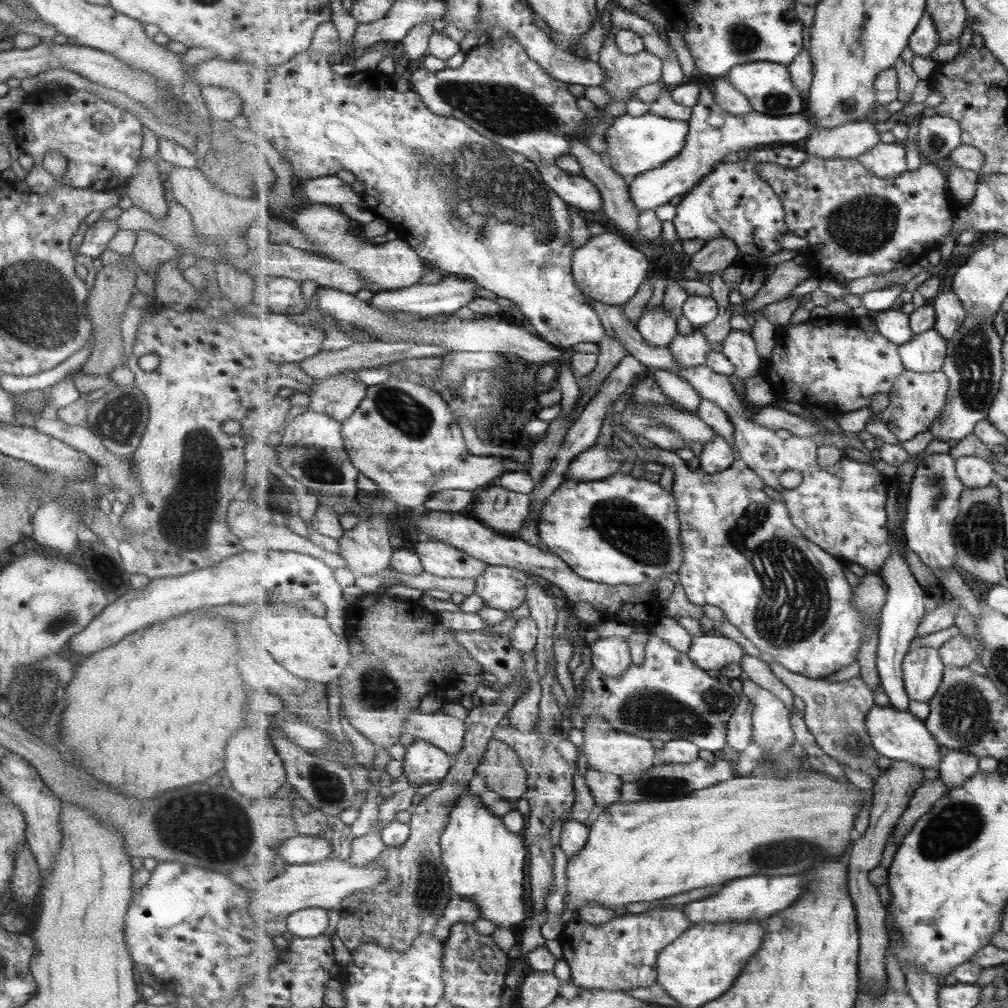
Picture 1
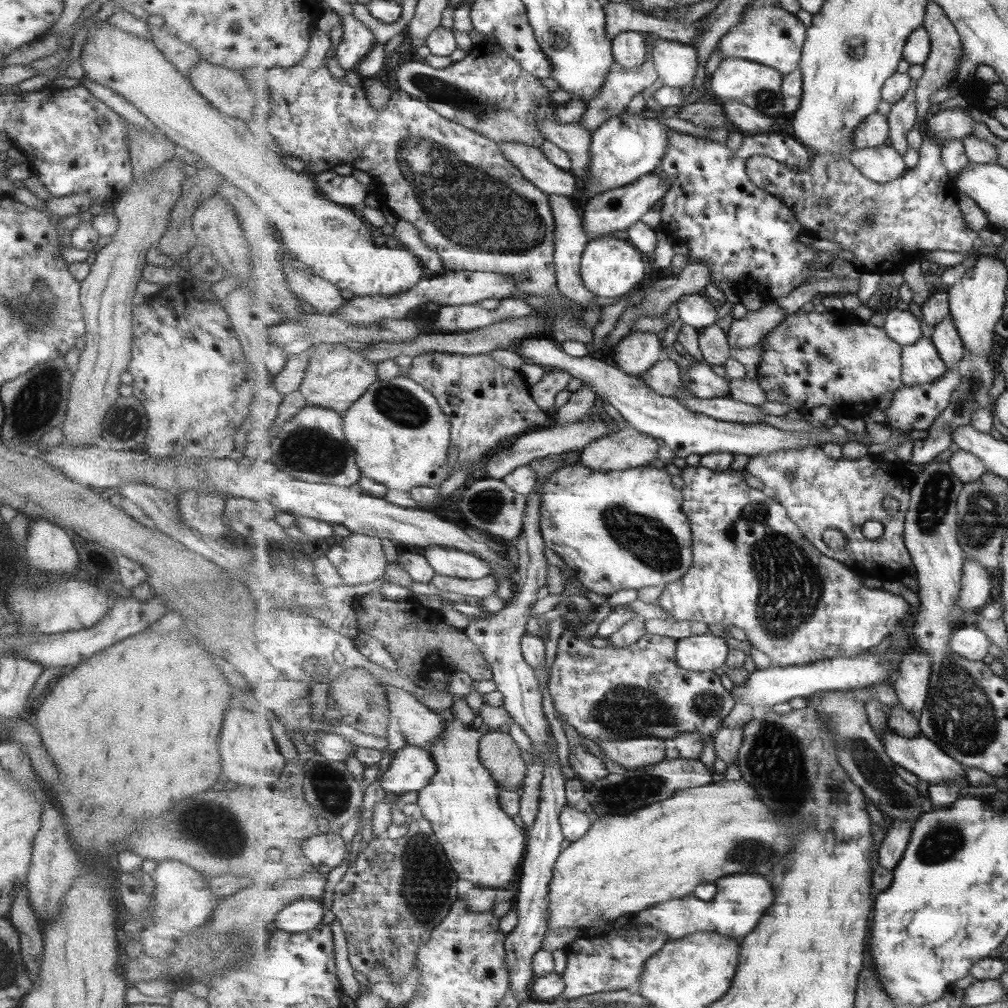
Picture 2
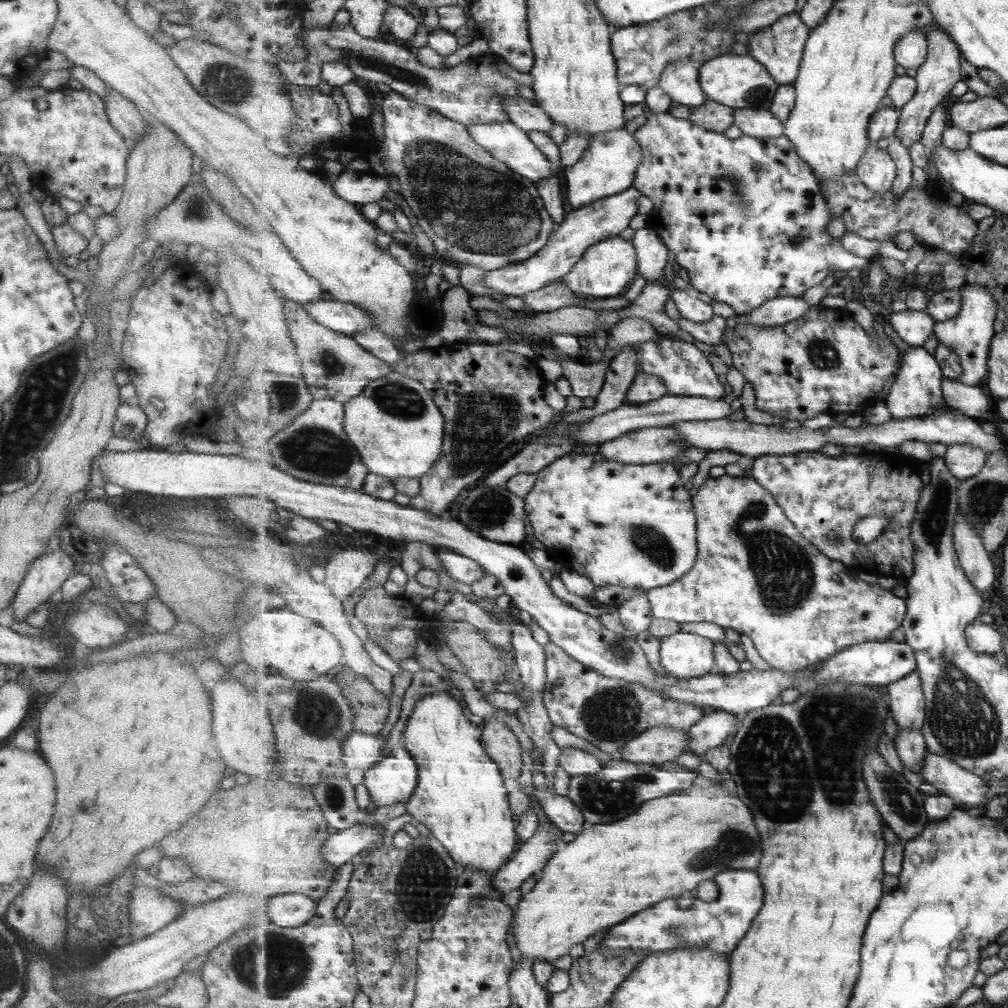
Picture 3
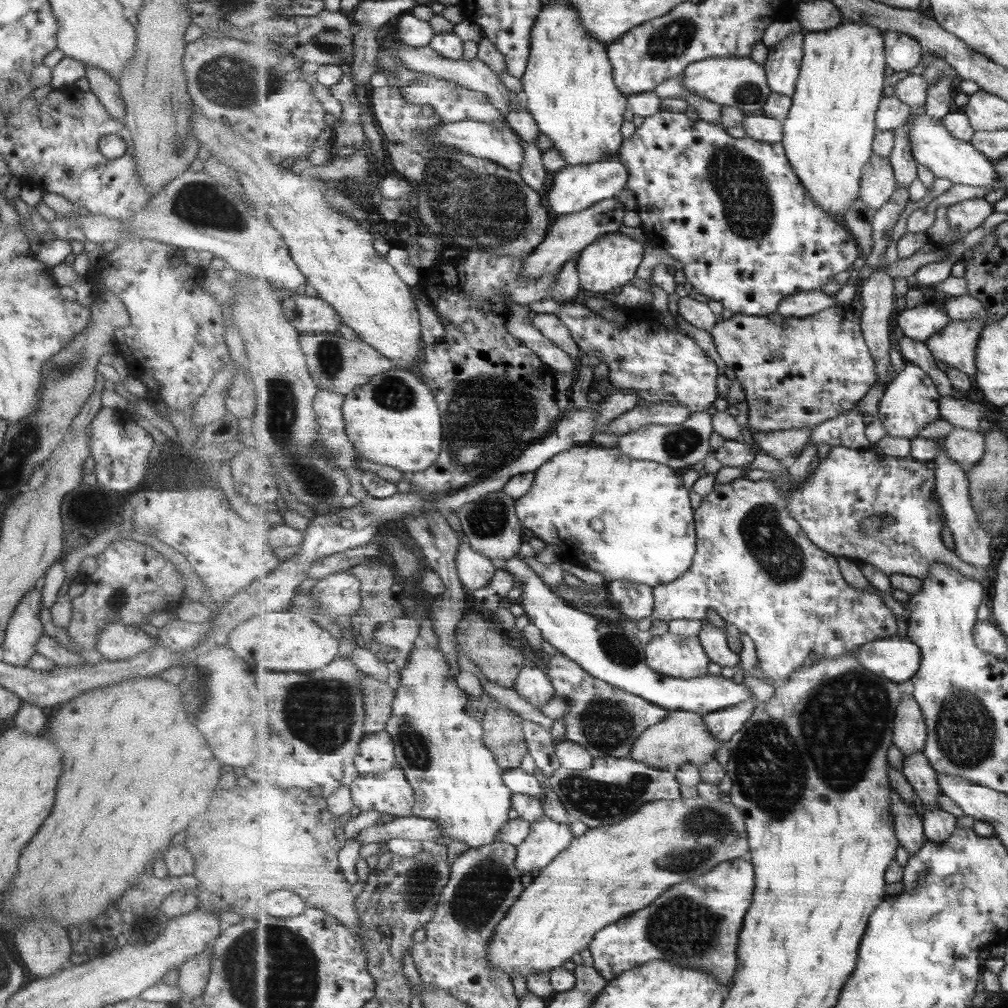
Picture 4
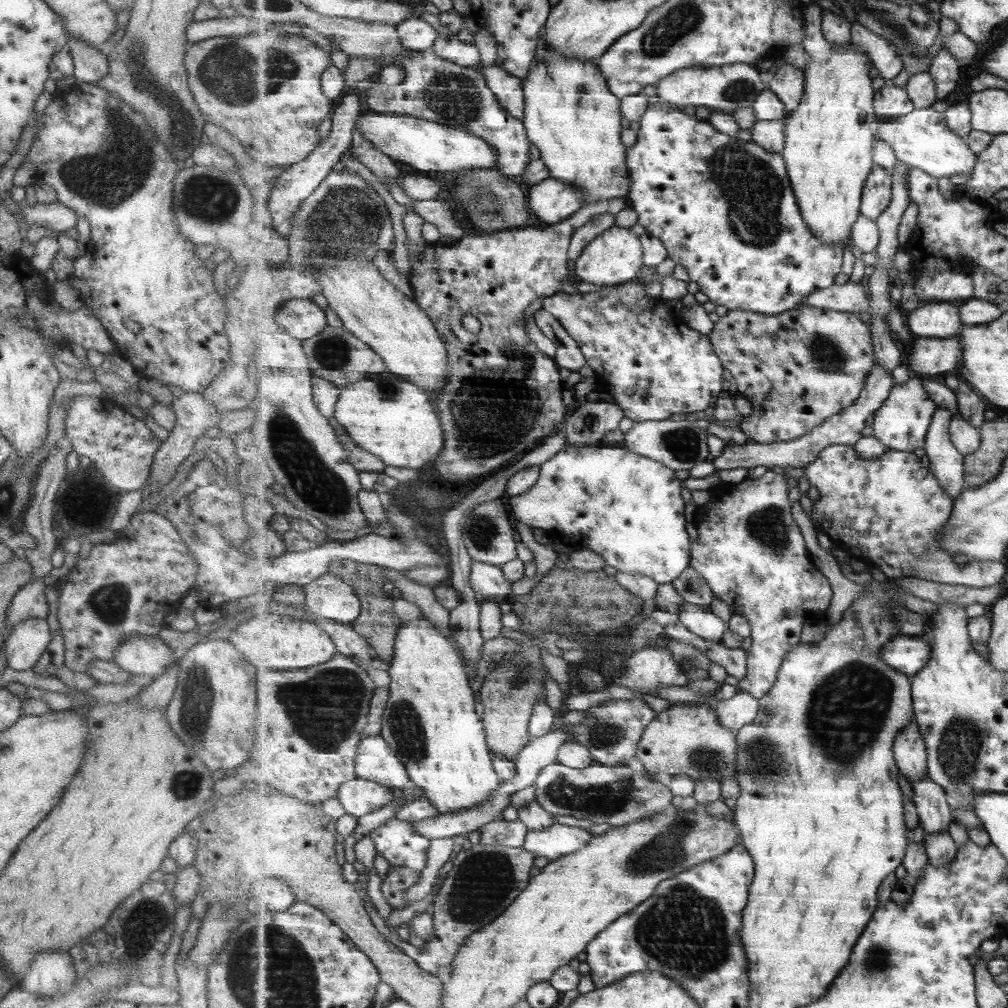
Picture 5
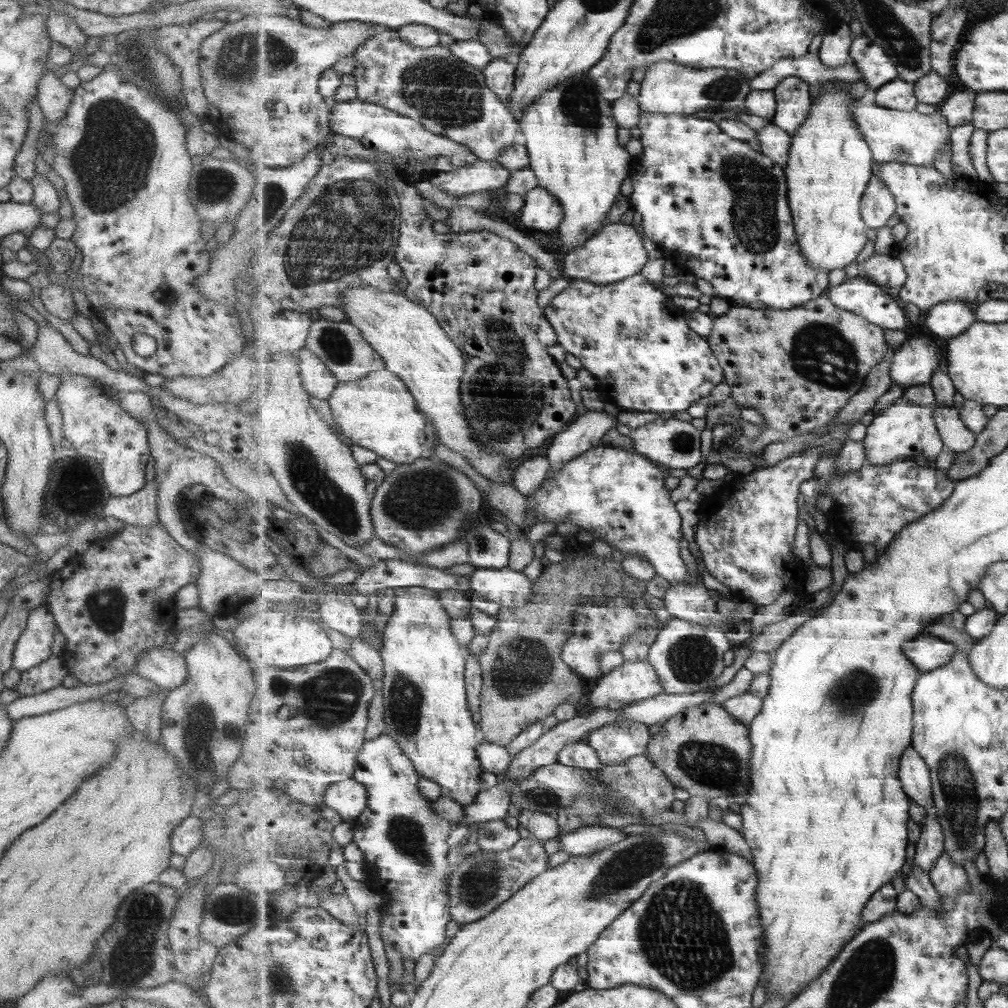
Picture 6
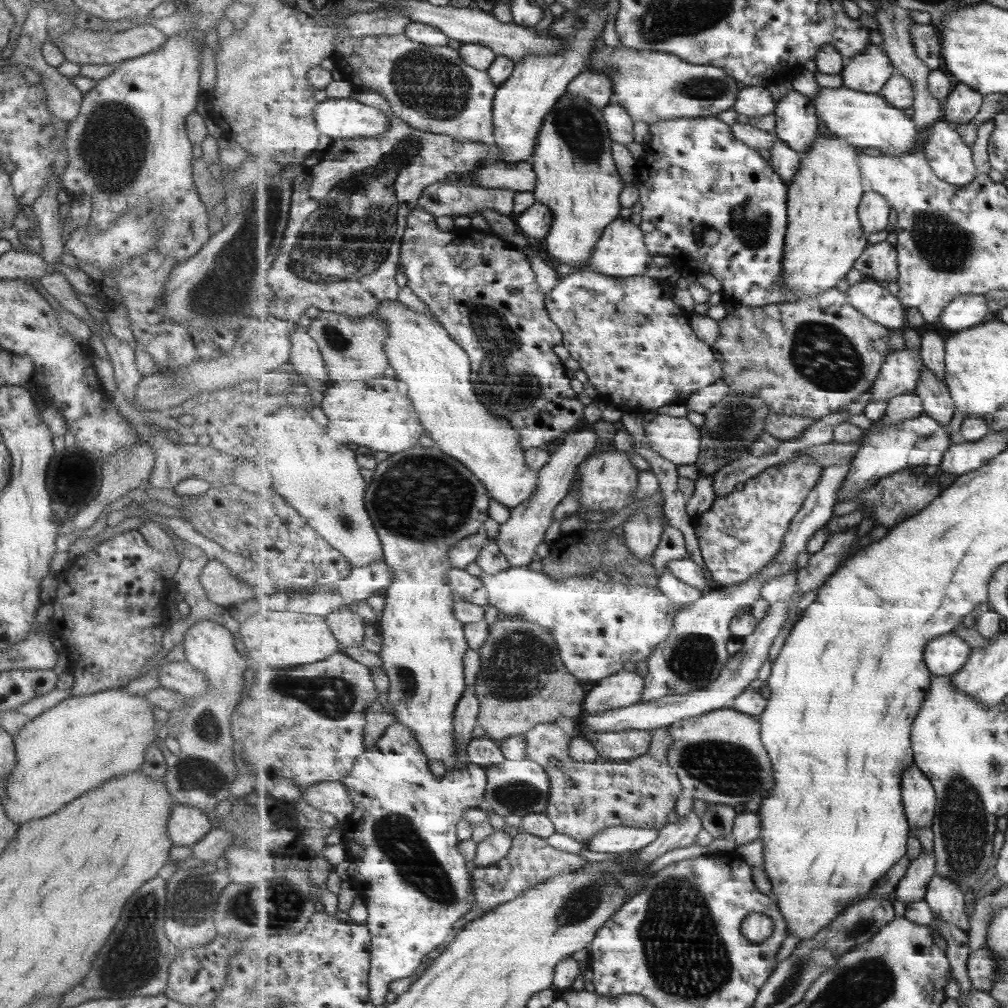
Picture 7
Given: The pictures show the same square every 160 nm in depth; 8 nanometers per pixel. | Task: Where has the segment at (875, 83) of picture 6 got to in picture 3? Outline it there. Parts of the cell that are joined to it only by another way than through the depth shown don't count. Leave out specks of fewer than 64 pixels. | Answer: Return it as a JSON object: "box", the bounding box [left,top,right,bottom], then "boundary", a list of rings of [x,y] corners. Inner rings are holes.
{"box":[894,30,928,71],"boundary":[[[921,30],[903,34],[894,51],[899,66],[917,71],[928,57],[928,36]]]}

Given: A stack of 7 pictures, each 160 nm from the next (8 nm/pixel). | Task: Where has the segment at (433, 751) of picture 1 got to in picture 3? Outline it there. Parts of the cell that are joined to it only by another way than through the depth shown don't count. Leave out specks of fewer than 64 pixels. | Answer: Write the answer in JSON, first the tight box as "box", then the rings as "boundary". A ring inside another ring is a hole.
{"box":[364,745,418,806],"boundary":[[[395,745],[392,751],[365,773],[364,786],[377,806],[408,803],[418,782],[418,766],[409,751]]]}

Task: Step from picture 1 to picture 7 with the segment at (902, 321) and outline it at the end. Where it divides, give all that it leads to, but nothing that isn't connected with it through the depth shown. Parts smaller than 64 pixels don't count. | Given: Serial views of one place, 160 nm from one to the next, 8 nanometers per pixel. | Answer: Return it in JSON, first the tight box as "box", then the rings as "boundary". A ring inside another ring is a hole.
{"box":[937,294,993,335],"boundary":[[[966,294],[957,297],[942,314],[937,324],[946,335],[960,330],[972,329],[993,318],[988,298],[984,294]]]}

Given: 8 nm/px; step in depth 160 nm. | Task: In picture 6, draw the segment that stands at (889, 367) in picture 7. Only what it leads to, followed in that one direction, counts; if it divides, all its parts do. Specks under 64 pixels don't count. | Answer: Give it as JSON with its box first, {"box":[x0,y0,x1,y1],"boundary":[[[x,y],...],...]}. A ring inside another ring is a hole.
{"box":[890,335,945,390],"boundary":[[[914,335],[894,351],[890,366],[893,383],[903,390],[930,385],[935,370],[945,361],[944,342]]]}

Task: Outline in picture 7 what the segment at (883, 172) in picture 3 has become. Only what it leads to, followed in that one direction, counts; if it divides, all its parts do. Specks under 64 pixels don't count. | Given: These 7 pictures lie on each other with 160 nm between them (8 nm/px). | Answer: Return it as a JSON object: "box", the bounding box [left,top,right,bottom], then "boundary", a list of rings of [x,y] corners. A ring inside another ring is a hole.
{"box":[858,188,895,235],"boundary":[[[867,188],[862,198],[858,213],[867,235],[883,232],[895,218],[895,211],[889,201],[882,194],[870,188]]]}

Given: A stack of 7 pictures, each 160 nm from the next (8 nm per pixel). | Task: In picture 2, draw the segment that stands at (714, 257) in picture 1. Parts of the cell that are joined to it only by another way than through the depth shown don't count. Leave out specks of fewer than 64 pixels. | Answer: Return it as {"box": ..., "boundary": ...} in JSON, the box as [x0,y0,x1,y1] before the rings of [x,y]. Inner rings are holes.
{"box":[637,262,712,318],"boundary":[[[689,262],[677,276],[657,279],[645,289],[644,297],[637,303],[638,314],[662,318],[682,296],[703,293],[711,282],[712,272],[704,262]]]}

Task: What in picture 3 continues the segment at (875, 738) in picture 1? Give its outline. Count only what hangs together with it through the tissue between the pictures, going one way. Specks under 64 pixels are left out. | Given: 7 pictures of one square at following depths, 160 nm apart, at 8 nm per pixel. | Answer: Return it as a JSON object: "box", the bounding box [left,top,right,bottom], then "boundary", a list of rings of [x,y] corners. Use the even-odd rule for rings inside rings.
{"box":[922,752,993,808],"boundary":[[[928,752],[922,774],[924,779],[951,797],[959,807],[977,808],[993,797],[987,781],[956,762]]]}

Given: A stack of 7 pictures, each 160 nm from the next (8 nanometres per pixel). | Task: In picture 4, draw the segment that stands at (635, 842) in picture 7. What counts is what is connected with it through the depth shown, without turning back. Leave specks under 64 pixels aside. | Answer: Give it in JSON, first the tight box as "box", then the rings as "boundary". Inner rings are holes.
{"box":[517,816,576,875],"boundary":[[[544,816],[541,820],[532,823],[529,836],[523,844],[518,846],[517,870],[523,874],[535,875],[538,871],[546,868],[561,852],[567,850],[576,839],[569,824],[557,823],[555,820]]]}

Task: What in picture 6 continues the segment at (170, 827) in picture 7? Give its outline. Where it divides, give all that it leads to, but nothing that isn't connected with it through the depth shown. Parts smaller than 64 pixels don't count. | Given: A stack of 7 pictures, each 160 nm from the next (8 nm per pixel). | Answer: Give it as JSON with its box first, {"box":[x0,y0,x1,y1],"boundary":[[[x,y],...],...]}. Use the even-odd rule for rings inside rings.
{"box":[170,815,203,857],"boundary":[[[187,815],[171,831],[170,847],[172,852],[187,857],[191,851],[202,844],[203,823],[195,816]]]}

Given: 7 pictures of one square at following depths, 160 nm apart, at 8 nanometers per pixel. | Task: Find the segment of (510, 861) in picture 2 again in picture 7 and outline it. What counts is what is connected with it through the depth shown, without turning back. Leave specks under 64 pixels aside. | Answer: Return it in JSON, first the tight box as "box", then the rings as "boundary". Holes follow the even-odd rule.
{"box":[365,445,489,771],"boundary":[[[421,445],[414,446],[412,449],[404,450],[389,455],[385,462],[381,462],[373,474],[372,480],[367,487],[365,493],[366,507],[369,511],[369,516],[373,519],[377,532],[380,534],[381,542],[384,544],[384,560],[394,570],[393,583],[389,586],[389,590],[385,592],[386,606],[383,610],[383,616],[379,619],[380,636],[383,641],[382,651],[378,654],[383,662],[385,672],[390,678],[390,692],[388,693],[390,708],[395,710],[395,718],[399,724],[405,724],[407,728],[411,728],[411,732],[415,734],[418,741],[421,743],[422,749],[428,756],[429,760],[442,760],[448,766],[448,771],[456,768],[458,758],[456,758],[456,740],[455,727],[453,727],[453,720],[455,720],[455,709],[457,703],[461,700],[464,692],[468,688],[465,678],[464,659],[469,651],[468,638],[465,634],[465,624],[456,618],[454,611],[457,597],[453,594],[453,588],[447,582],[448,572],[454,567],[450,559],[450,550],[464,538],[477,534],[483,526],[483,522],[489,518],[489,494],[484,482],[477,478],[471,469],[468,469],[459,459],[447,456],[442,449],[434,445],[432,447],[421,447]]]}

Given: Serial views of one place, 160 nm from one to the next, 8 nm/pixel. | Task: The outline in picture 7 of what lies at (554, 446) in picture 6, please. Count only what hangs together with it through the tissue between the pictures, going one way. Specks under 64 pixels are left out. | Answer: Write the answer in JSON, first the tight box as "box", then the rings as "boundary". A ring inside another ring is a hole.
{"box":[495,426,598,567],"boundary":[[[591,426],[569,434],[569,438],[552,453],[551,462],[540,470],[540,486],[534,496],[510,511],[508,520],[500,525],[495,541],[512,567],[526,567],[537,559],[537,546],[545,543],[547,530],[553,524],[555,509],[568,495],[576,472],[592,454],[597,446],[597,439],[598,434]]]}

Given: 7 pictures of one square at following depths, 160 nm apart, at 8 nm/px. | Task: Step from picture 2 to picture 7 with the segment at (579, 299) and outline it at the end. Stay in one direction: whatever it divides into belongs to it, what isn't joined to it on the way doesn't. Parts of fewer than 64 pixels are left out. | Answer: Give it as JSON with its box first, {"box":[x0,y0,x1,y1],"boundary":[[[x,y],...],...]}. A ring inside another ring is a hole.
{"box":[333,33,498,145],"boundary":[[[339,33],[334,38],[333,62],[344,78],[353,85],[380,94],[389,102],[394,116],[407,122],[415,130],[445,134],[455,140],[469,140],[487,145],[495,145],[495,104],[498,86],[489,71],[471,66],[460,55],[460,50],[451,46],[429,46],[415,42],[405,33],[400,35],[382,34],[354,37]]]}

